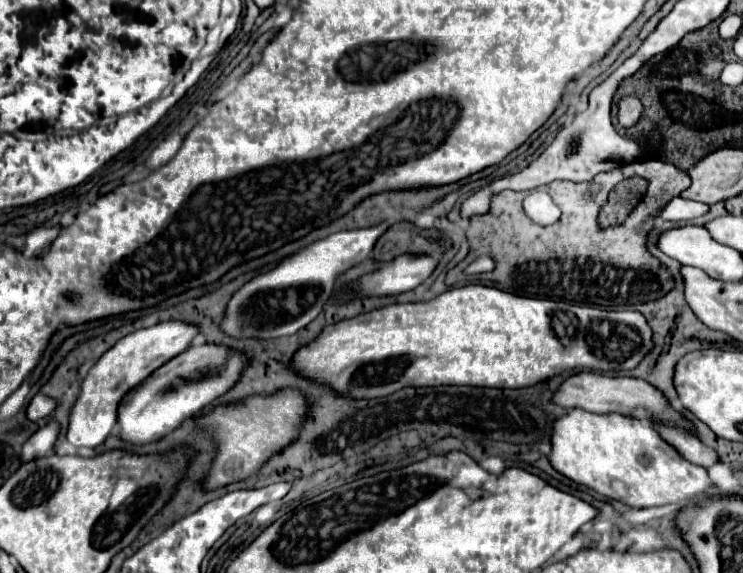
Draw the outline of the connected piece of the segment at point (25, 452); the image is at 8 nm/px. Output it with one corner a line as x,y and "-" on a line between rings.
50,421
46,425
42,425
22,447
20,459
22,461
32,461
44,455
50,455
54,451
54,443
60,435
60,425
56,421

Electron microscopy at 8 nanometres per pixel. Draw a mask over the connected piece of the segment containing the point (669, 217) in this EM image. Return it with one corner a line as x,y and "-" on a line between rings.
674,197
658,211
658,217
666,221
692,221
702,217
708,211
708,205
698,203
698,201
688,201
682,197

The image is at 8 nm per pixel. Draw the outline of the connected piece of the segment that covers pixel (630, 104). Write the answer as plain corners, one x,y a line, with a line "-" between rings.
622,99
620,105
618,105
618,119
620,119
620,125
632,125
640,119
642,115
642,103
638,99

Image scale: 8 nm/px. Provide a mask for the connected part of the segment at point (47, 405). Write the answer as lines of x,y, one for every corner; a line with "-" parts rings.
38,393
38,395
30,401
30,405
28,405
28,409
26,409
26,415
28,415
30,421
40,421
40,419
52,415
52,413
56,411
56,407
58,407
58,401
56,401
56,399

